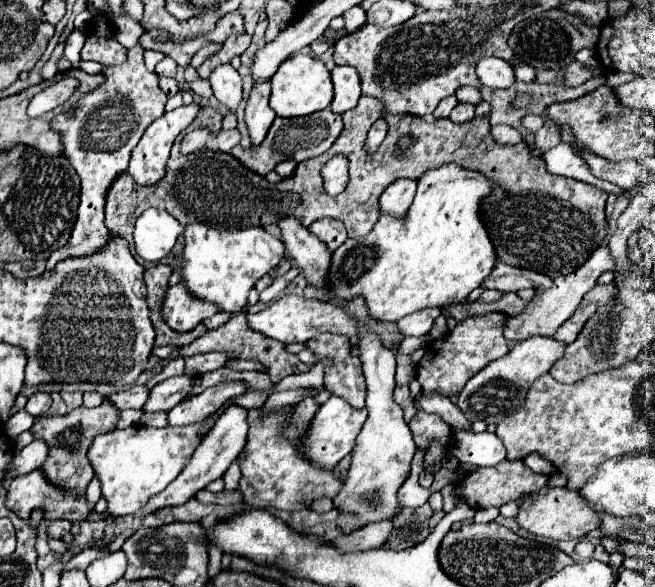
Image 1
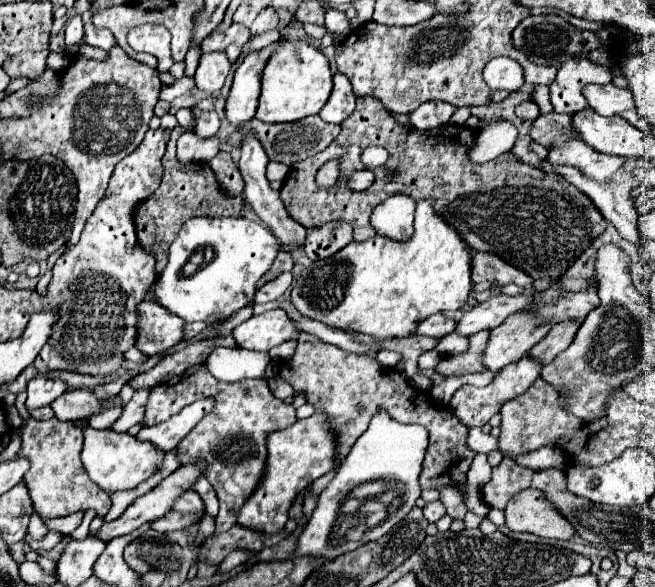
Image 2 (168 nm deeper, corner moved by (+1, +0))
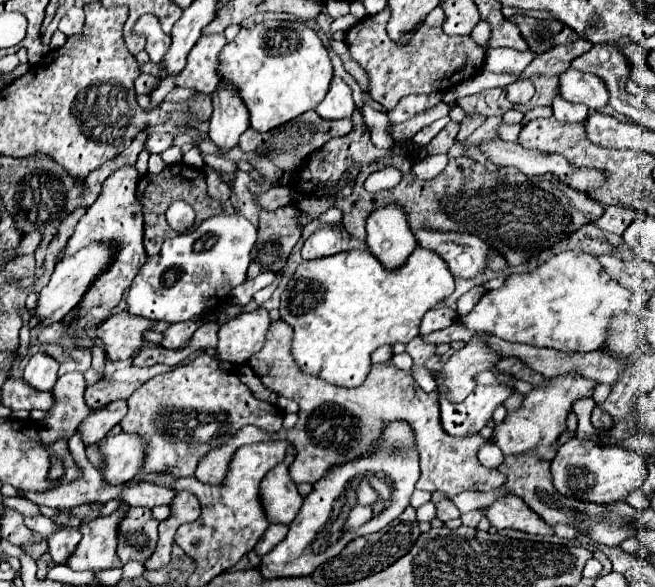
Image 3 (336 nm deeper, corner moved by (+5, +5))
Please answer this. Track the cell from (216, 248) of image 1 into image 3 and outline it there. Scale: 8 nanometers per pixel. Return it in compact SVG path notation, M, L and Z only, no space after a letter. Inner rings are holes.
M240 214L208 218L196 230L166 240L160 254L148 256L144 268L136 274L126 294L124 312L174 324L190 320L206 308L220 308L228 300L230 290L246 280L254 242L256 226Z

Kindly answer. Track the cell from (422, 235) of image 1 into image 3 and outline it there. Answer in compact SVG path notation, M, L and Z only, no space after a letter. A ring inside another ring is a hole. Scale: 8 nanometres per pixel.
M418 246L408 258L408 262L396 272L386 272L382 264L368 250L352 250L328 258L302 262L296 268L294 276L290 278L286 290L282 292L280 320L292 326L294 330L290 352L296 366L304 374L324 378L334 386L356 388L368 376L368 370L372 366L370 354L378 346L394 342L406 344L414 336L418 336L418 326L422 316L430 308L438 306L438 302L442 302L452 292L454 292L454 276L450 274L448 264L432 250Z

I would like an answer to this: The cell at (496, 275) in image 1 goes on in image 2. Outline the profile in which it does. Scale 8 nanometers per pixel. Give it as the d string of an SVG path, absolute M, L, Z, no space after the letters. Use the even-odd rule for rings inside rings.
M472 251L472 283L492 283L494 289L502 289L508 283L516 283L524 289L534 287L534 279L524 275L520 269L508 265L504 259Z

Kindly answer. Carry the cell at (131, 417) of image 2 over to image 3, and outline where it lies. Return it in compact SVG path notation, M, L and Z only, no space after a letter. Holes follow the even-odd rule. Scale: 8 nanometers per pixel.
M112 402L106 408L90 414L84 422L80 422L78 432L82 436L82 444L90 446L96 444L98 440L102 440L126 414L126 402Z

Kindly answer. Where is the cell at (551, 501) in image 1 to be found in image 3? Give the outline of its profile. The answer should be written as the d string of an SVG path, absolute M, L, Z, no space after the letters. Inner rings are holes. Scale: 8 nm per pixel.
M514 494L496 500L486 508L484 516L498 530L512 528L528 534L552 534L552 528L536 512L532 512L520 496Z

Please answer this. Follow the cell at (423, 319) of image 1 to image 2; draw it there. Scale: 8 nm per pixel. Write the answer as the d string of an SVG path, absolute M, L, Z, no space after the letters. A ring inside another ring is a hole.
M436 313L436 315L430 315L428 319L424 319L420 323L420 327L416 329L418 335L428 335L428 337L444 337L448 333L452 333L456 327L456 321L452 317L446 317L442 313Z

